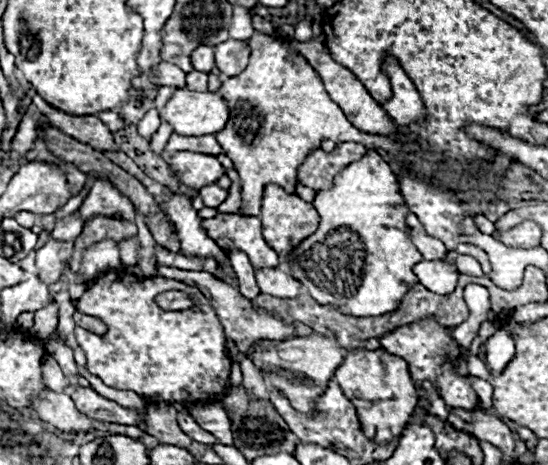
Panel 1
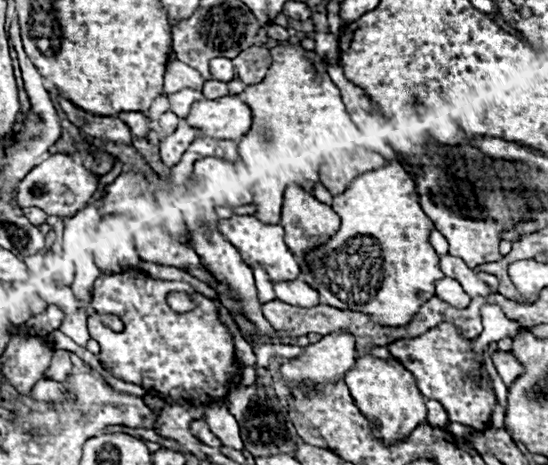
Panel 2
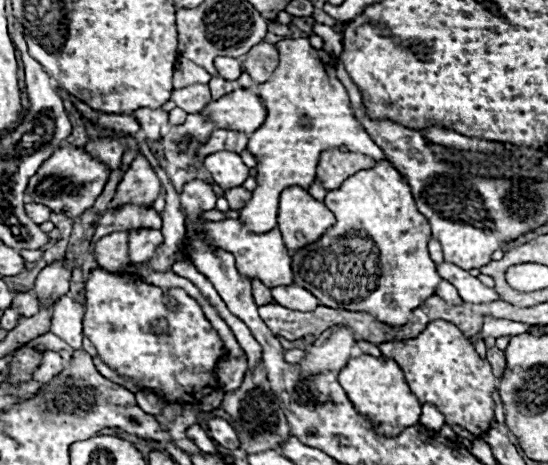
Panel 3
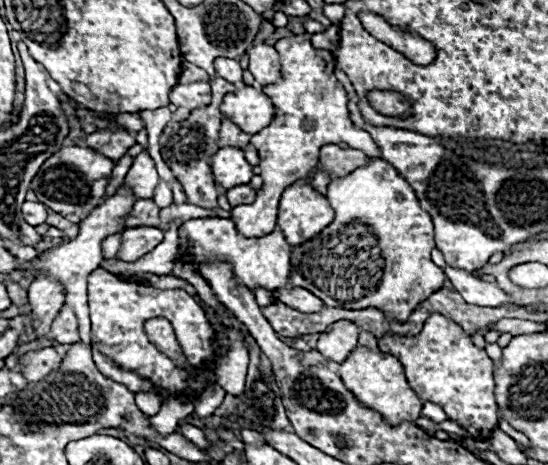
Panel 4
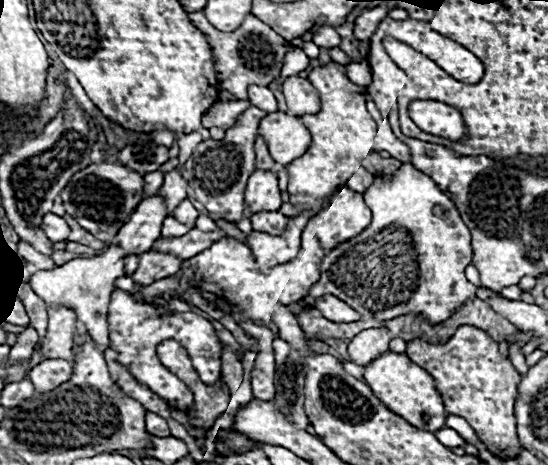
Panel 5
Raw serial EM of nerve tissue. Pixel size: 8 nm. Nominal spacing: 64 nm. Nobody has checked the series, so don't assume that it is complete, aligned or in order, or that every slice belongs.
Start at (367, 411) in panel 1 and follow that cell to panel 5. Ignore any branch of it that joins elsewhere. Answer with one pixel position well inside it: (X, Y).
(405, 388)

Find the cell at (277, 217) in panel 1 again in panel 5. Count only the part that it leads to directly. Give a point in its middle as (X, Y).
(341, 213)

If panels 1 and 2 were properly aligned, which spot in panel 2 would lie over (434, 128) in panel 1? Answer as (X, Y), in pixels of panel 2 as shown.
(459, 144)

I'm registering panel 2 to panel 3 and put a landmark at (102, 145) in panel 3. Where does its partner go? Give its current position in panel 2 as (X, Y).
(97, 148)

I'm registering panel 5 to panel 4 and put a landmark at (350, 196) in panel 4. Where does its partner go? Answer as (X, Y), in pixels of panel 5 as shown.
(387, 206)

